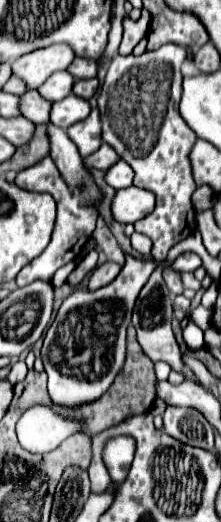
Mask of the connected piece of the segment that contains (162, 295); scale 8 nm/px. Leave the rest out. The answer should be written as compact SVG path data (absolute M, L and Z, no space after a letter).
M158 267L148 283L142 287L138 299L136 299L136 307L134 307L134 313L132 313L132 325L136 327L138 331L138 343L142 345L144 353L152 359L152 361L166 361L174 371L180 371L186 375L186 379L190 381L198 381L182 363L182 355L180 355L180 349L178 349L178 343L174 339L174 333L172 333L172 317L174 317L174 311L172 311L172 297L170 297L170 291L162 279L162 269Z

